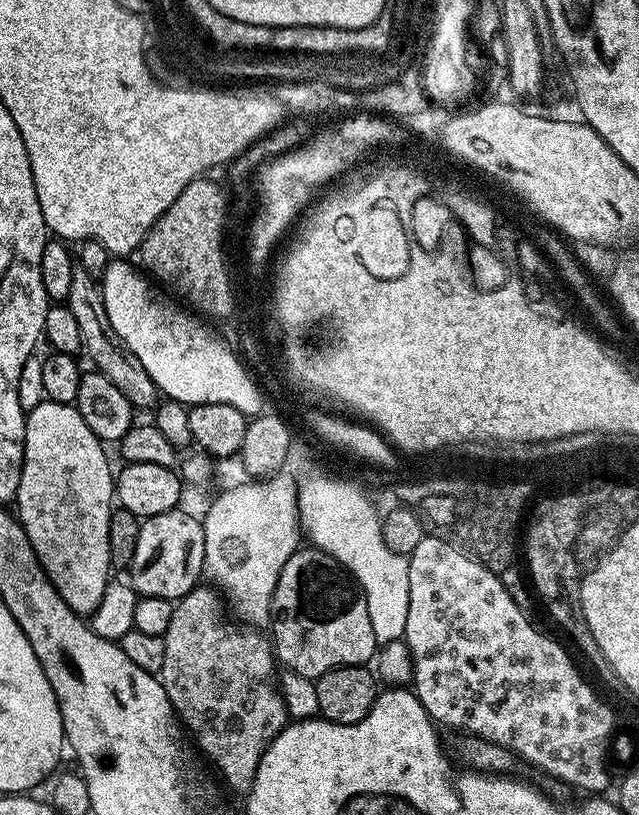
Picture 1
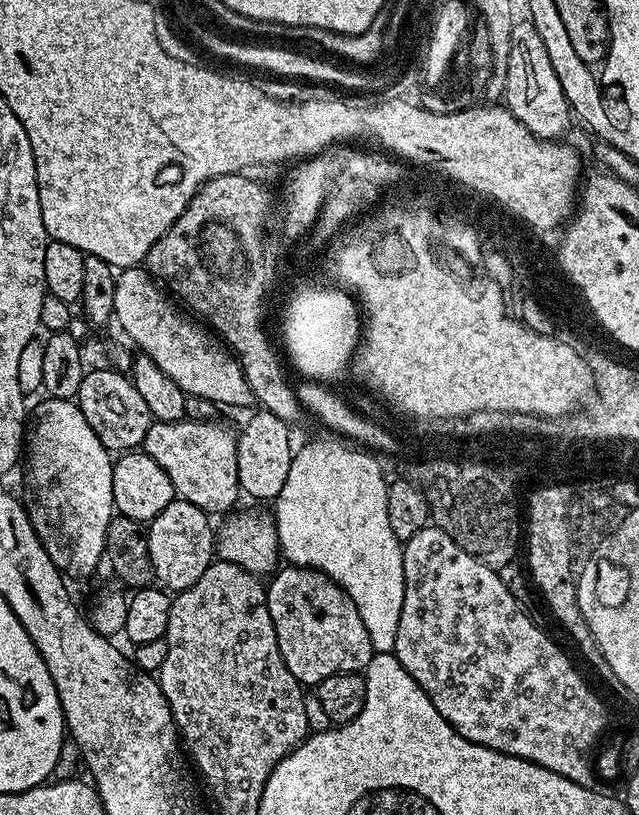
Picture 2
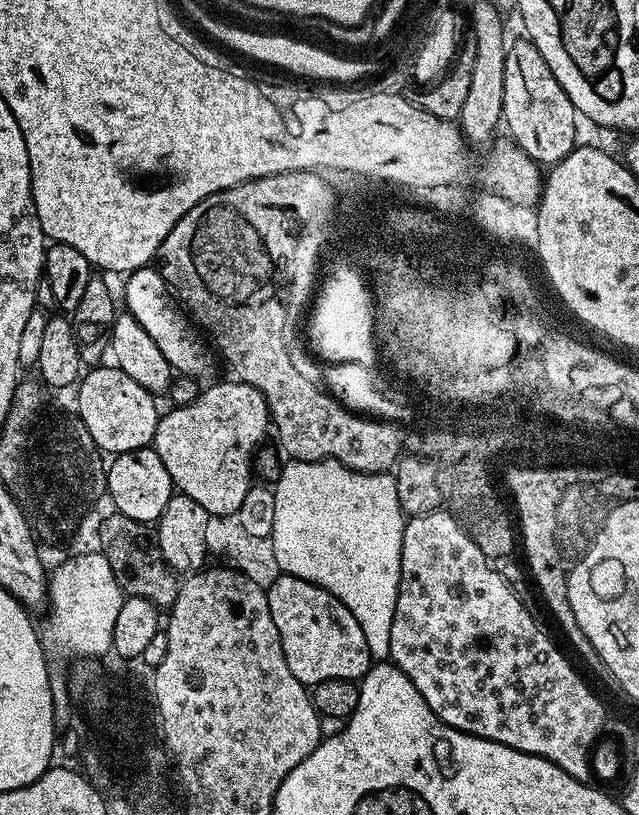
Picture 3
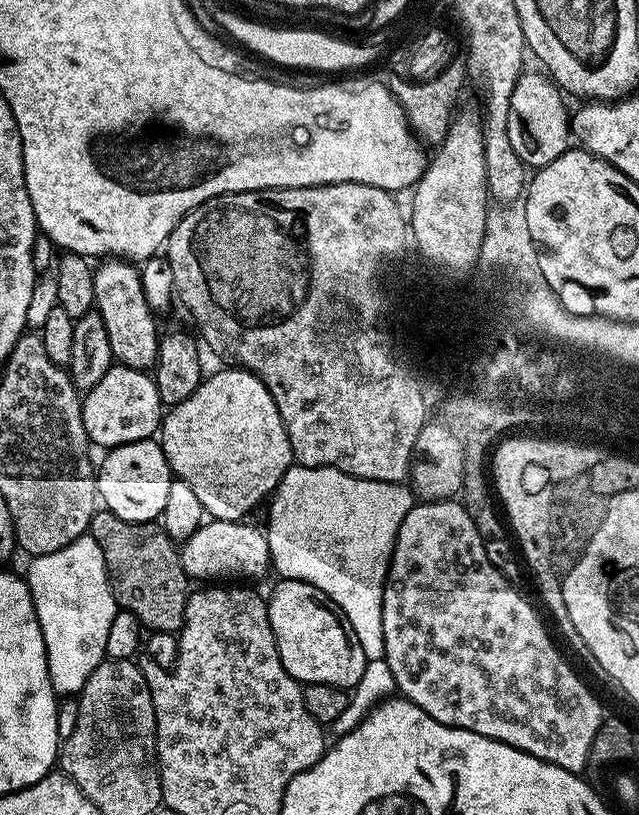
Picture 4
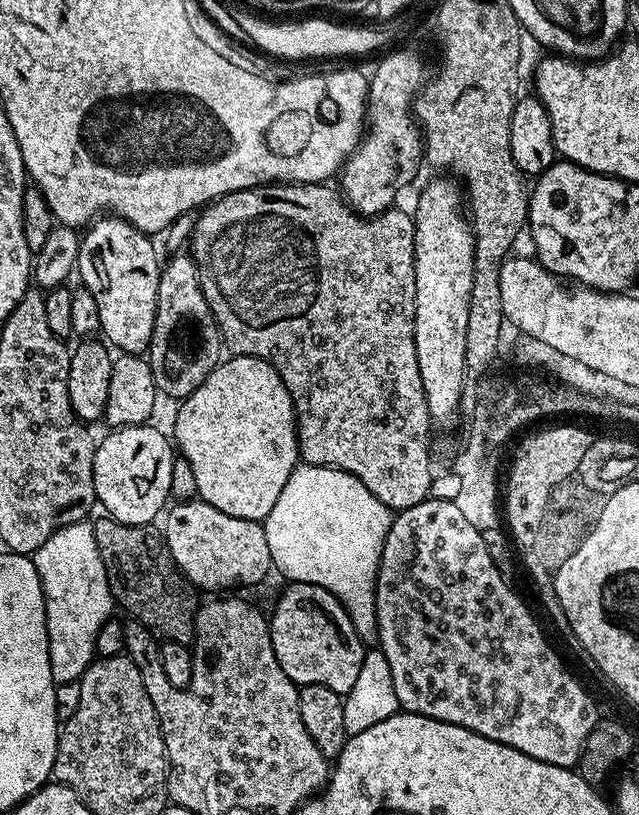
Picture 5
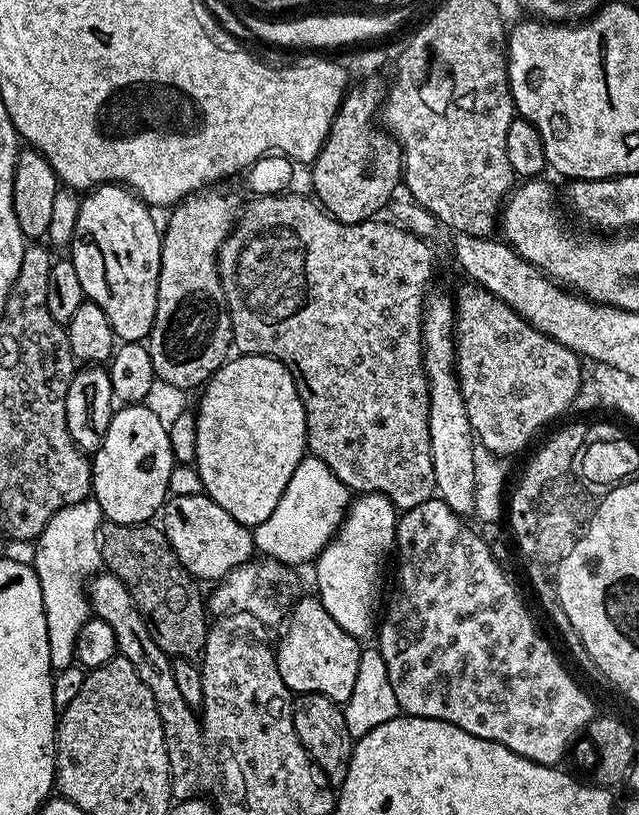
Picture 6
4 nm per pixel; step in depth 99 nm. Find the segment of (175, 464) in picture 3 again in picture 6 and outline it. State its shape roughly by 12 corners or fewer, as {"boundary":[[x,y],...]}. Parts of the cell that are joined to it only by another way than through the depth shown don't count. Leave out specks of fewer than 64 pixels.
{"boundary":[[236,354],[194,408],[199,487],[255,530],[308,447],[292,372]]}

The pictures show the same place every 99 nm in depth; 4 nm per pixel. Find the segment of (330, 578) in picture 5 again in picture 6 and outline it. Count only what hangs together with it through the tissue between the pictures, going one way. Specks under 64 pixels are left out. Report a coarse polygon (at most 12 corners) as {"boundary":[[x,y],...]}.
{"boundary":[[305,454],[255,551],[315,561],[340,529],[350,489]]}

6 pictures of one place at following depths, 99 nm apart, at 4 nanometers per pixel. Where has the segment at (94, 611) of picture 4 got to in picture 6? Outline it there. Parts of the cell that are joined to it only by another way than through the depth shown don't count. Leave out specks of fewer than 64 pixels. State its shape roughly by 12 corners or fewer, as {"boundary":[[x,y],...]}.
{"boundary":[[95,497],[63,507],[38,536],[53,669],[75,661],[101,571]]}

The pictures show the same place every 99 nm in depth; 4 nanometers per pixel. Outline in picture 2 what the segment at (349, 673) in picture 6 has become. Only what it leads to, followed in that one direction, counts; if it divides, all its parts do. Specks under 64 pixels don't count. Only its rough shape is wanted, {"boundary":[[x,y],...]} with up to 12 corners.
{"boundary":[[316,568],[266,591],[278,650],[301,685],[367,668],[370,634]]}

